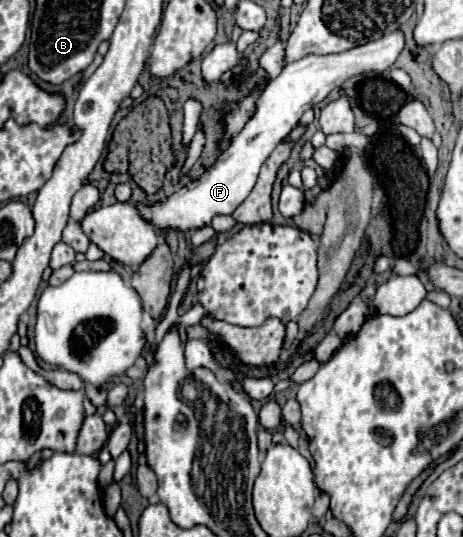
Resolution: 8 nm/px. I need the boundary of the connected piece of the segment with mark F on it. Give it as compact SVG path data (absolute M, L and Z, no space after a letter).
M396 29L390 35L354 47L352 51L344 51L336 55L306 55L304 59L288 63L276 79L268 81L256 105L256 115L244 125L244 129L236 135L236 139L232 139L230 147L216 159L216 163L208 167L202 173L202 177L190 181L180 191L166 197L164 201L152 205L134 203L140 217L150 225L154 225L160 233L168 233L168 231L186 233L192 229L202 229L206 225L212 225L212 219L216 215L232 215L236 207L252 191L262 163L268 159L274 147L288 135L288 131L300 121L306 109L324 101L332 89L338 89L344 81L348 81L354 75L390 69L396 63L398 55L404 51L404 45L406 45L404 33Z

